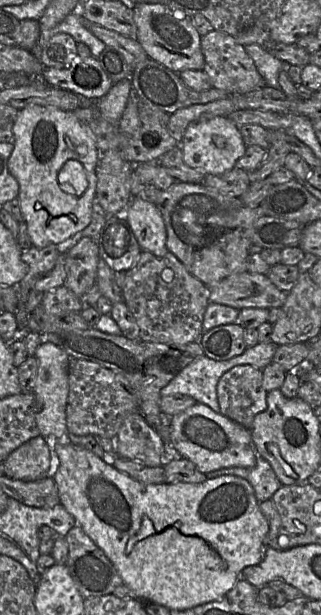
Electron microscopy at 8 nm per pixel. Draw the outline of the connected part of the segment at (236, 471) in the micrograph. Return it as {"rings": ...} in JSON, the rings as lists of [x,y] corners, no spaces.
{"rings":[[[258,455],[256,465],[251,468],[229,467],[206,474],[208,479],[219,476],[237,476],[248,481],[254,489],[258,502],[271,500],[282,486],[269,462]]]}

